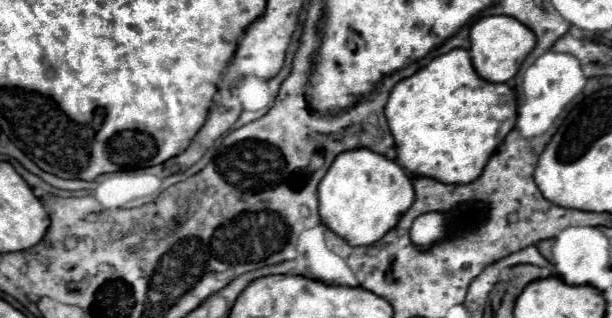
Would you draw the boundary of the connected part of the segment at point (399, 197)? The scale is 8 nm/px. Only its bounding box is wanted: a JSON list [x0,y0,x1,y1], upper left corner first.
[319,148,415,246]

